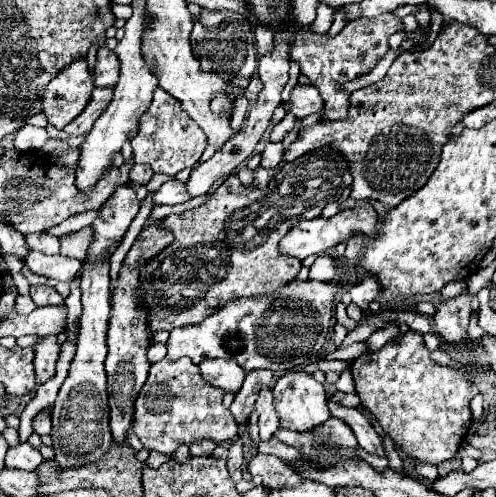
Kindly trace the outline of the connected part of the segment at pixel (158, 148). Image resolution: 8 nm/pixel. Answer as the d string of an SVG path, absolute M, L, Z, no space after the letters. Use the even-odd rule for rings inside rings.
M155 88L153 102L149 110L139 120L139 132L135 138L131 138L135 162L149 164L153 172L163 172L169 176L175 176L177 172L185 168L193 168L207 144L207 136L203 136L203 130L199 130L187 112L179 106L179 102L169 94L163 92L163 88Z

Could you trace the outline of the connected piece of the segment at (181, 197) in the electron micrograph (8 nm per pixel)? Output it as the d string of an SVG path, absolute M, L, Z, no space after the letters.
M169 180L165 182L159 190L155 190L153 194L153 202L155 204L179 204L179 202L187 202L191 196L185 190L185 184L179 180Z

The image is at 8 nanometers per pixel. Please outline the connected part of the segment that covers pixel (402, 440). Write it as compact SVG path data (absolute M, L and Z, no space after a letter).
M409 330L393 340L389 340L381 350L367 352L351 362L351 374L355 378L355 392L365 408L369 408L383 430L401 446L401 456L419 460L425 464L439 464L451 460L457 448L461 446L465 434L471 428L471 410L469 402L479 392L471 382L465 382L463 376L447 366L439 366L429 358L429 350L423 342L423 334Z

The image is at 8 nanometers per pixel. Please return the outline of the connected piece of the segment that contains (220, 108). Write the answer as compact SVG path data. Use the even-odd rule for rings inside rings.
M219 94L213 98L213 112L219 114L219 112L227 112L231 114L233 112L233 98L229 94Z

